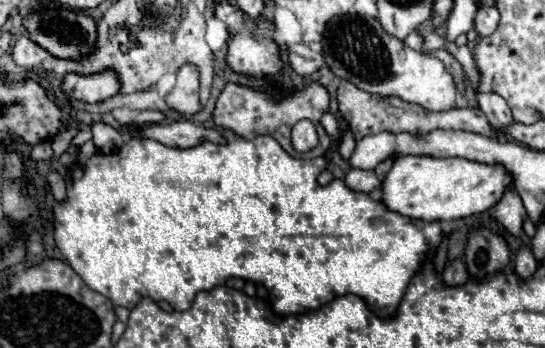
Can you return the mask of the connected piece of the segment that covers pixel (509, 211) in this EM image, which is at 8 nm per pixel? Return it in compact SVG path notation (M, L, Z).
M510 190L504 198L494 206L494 218L512 234L522 234L522 220L526 218L526 210L522 206L520 196Z

